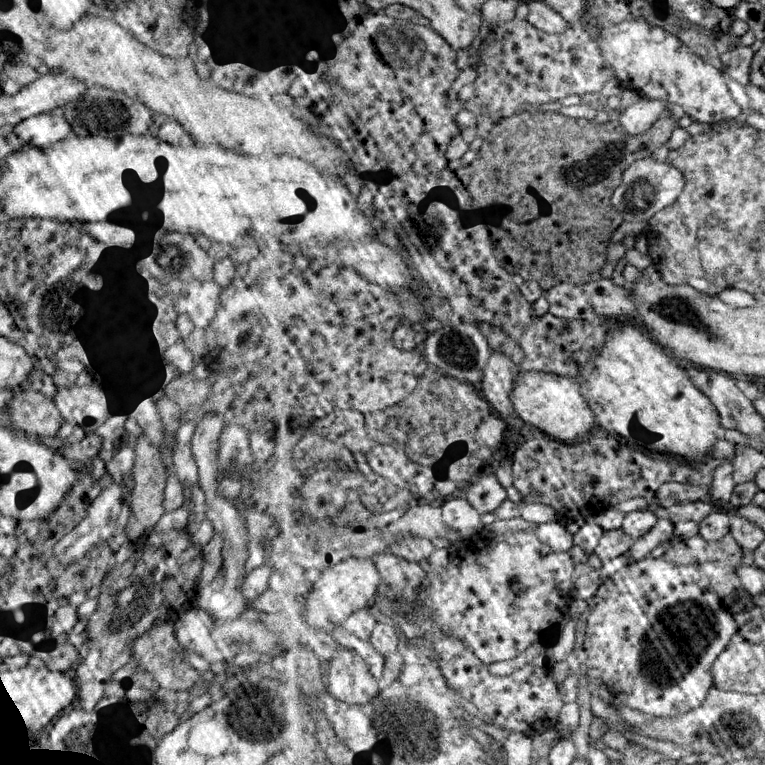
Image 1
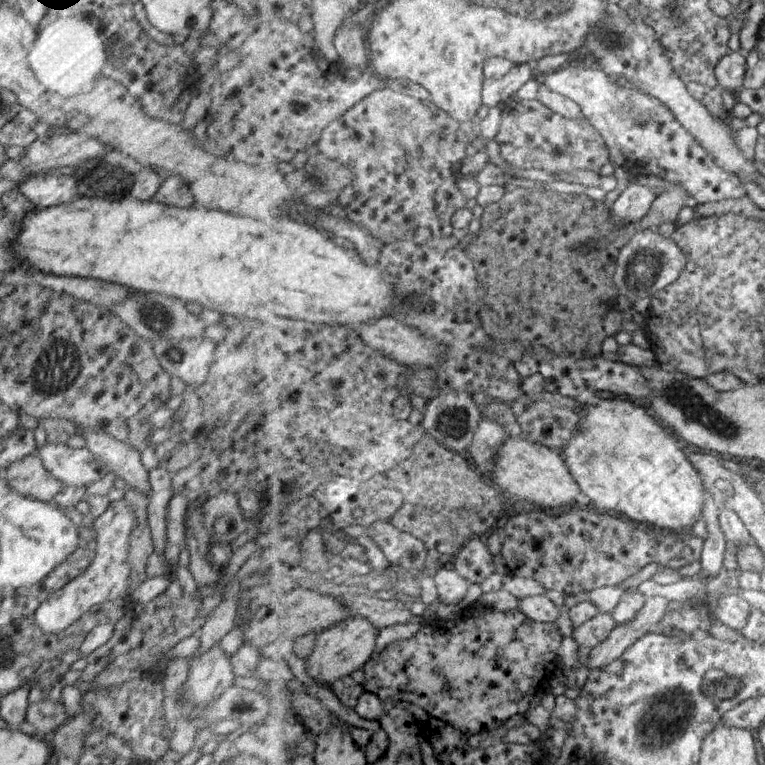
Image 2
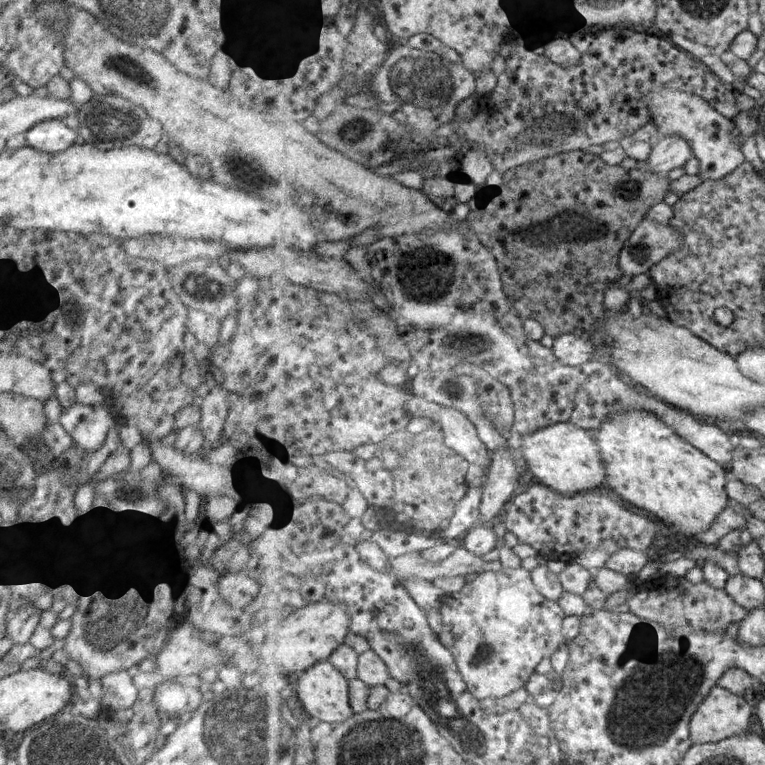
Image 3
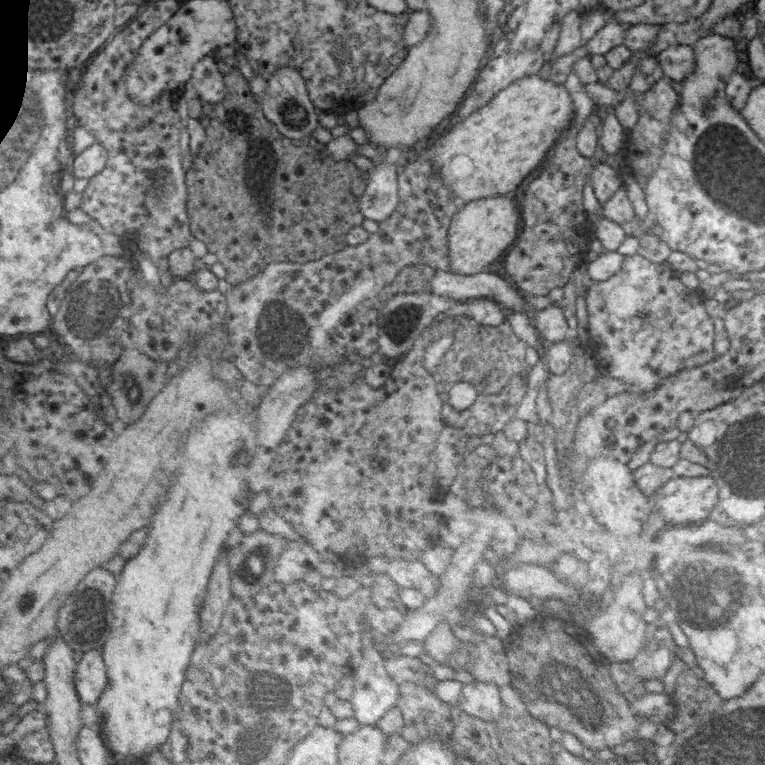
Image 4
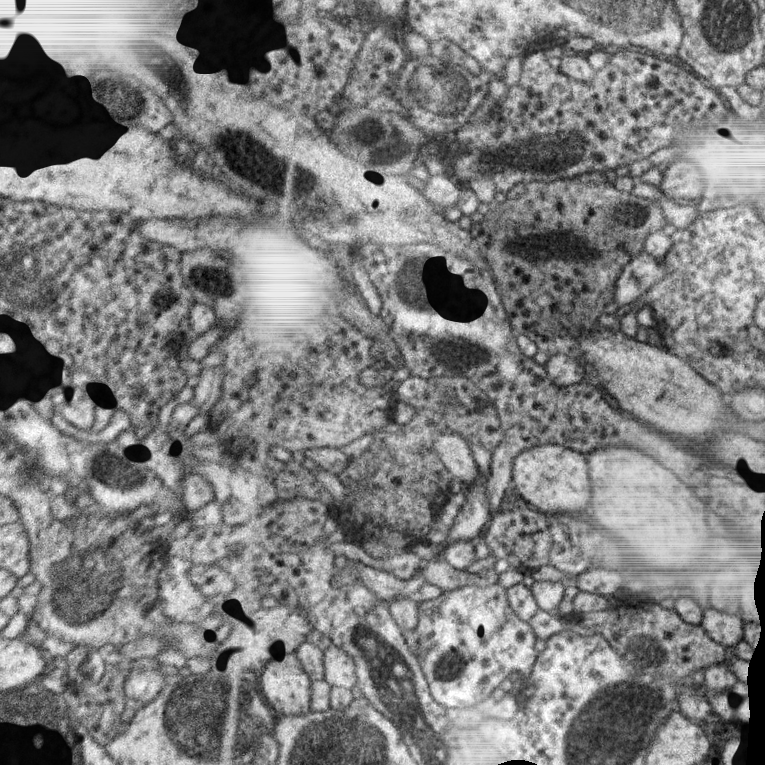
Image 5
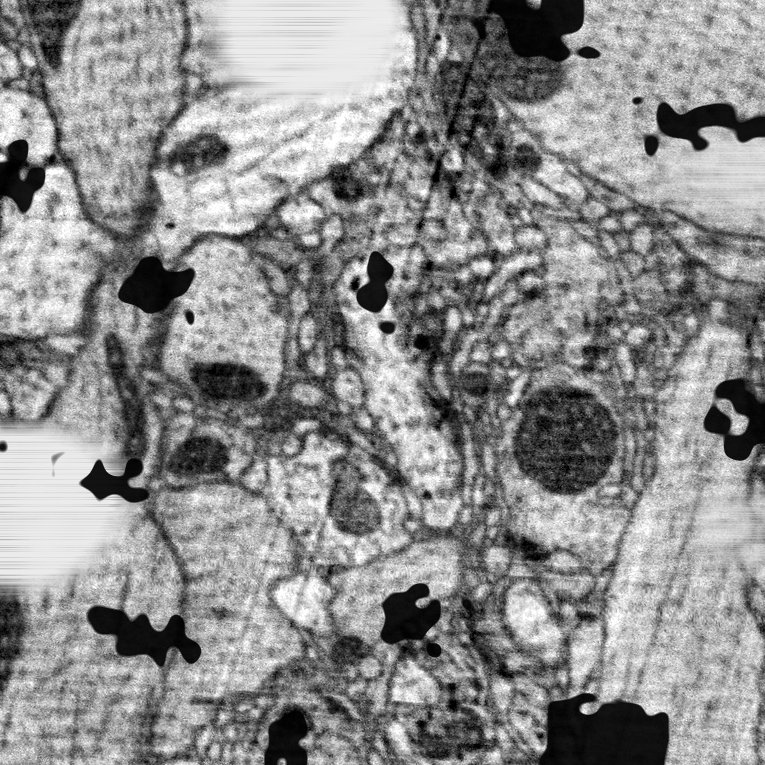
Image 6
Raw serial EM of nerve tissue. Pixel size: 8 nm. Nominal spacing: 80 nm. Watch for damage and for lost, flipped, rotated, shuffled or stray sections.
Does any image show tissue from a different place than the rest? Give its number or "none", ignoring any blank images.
6

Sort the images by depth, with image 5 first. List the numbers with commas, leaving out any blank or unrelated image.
5, 3, 4, 1, 2

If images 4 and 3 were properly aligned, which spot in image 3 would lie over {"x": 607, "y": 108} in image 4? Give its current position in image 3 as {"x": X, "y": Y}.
{"x": 700, "y": 558}

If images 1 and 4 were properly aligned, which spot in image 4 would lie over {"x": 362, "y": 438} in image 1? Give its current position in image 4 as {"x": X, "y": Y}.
{"x": 463, "y": 433}

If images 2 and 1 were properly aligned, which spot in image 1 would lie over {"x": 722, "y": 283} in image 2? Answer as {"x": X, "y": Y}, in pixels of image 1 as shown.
{"x": 723, "y": 202}

